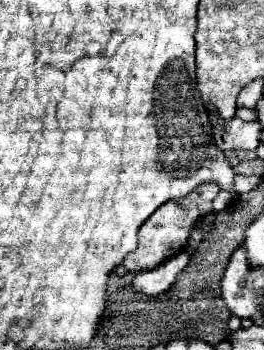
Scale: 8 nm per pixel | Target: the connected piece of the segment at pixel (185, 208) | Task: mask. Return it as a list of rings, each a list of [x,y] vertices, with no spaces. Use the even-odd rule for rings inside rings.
[[[204,184],[204,188],[196,188],[194,192],[190,192],[188,196],[180,198],[180,200],[168,200],[164,206],[160,206],[158,210],[152,212],[152,216],[144,222],[144,226],[140,226],[138,230],[138,248],[134,252],[130,252],[122,266],[128,270],[128,272],[140,272],[140,270],[154,270],[158,264],[166,262],[168,258],[172,258],[174,254],[178,252],[184,252],[186,250],[186,244],[188,244],[188,236],[190,236],[190,230],[194,228],[194,224],[214,212],[212,210],[212,200],[216,198],[220,188],[212,186],[212,184]]]

